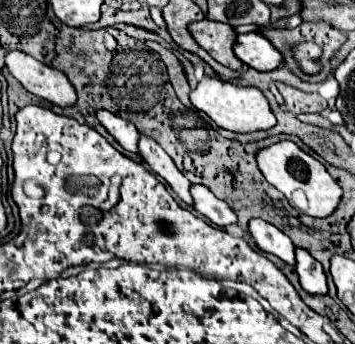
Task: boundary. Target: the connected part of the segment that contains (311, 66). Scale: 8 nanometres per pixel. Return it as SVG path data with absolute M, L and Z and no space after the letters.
M301 42L301 44L295 46L295 58L299 60L301 68L307 74L317 74L319 72L319 64L317 64L317 58L319 56L321 56L321 48L317 44Z

